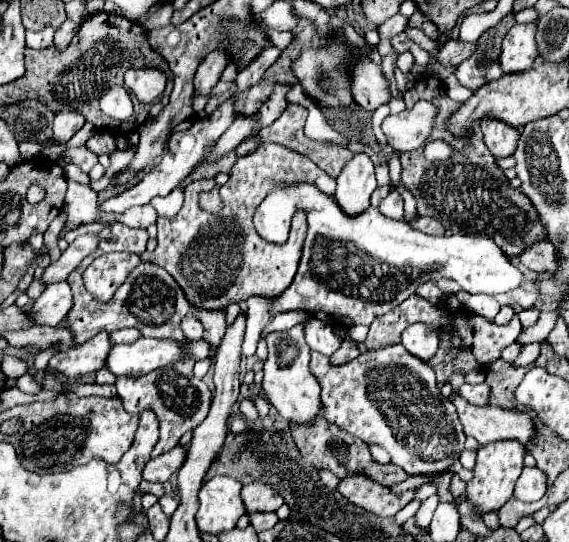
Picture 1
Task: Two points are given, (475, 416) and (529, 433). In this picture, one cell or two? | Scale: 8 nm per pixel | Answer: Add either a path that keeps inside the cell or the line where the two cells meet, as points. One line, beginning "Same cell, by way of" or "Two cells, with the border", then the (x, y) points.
Same cell, by way of (503, 419)

